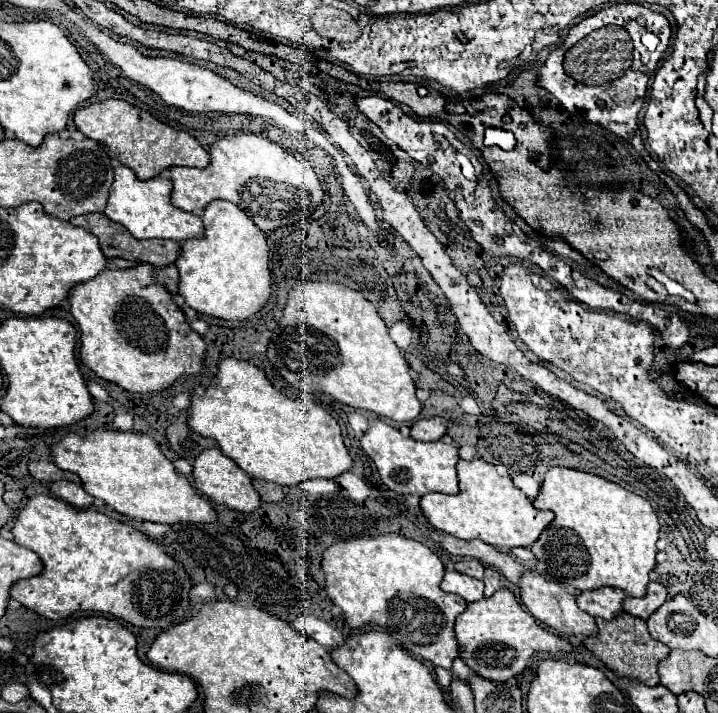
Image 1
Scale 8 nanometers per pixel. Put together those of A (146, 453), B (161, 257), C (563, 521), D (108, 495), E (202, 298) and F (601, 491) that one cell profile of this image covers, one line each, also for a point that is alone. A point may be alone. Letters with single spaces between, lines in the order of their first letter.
A D
B
C F
E

